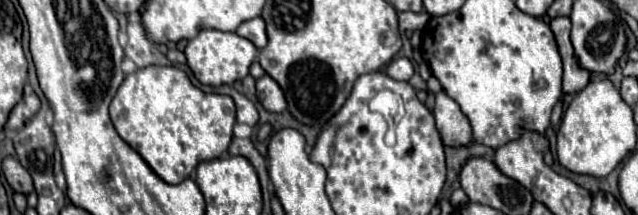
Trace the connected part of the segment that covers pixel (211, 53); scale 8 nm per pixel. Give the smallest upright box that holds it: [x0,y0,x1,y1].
[184,29,256,87]

